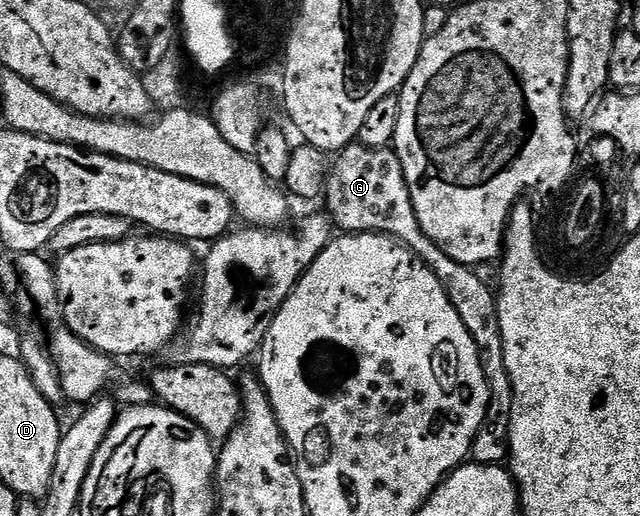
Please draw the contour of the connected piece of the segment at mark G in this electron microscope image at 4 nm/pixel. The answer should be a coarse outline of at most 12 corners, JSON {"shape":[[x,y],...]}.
{"shape":[[351,143],[326,173],[344,233],[404,242],[470,331],[488,410],[470,454],[509,460],[497,294],[424,234],[395,148]]}

